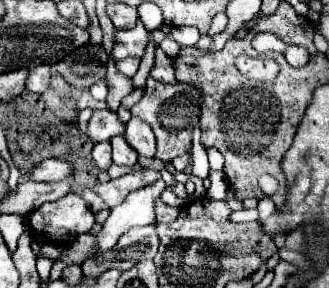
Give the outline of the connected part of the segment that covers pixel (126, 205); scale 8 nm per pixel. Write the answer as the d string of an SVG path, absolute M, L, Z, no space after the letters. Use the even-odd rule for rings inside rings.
M159 180L157 184L131 192L123 204L111 208L111 214L105 220L101 232L97 234L97 242L89 258L97 260L103 252L111 250L117 244L119 236L123 236L129 228L153 224L155 222L155 200L159 200L165 186L167 184Z

